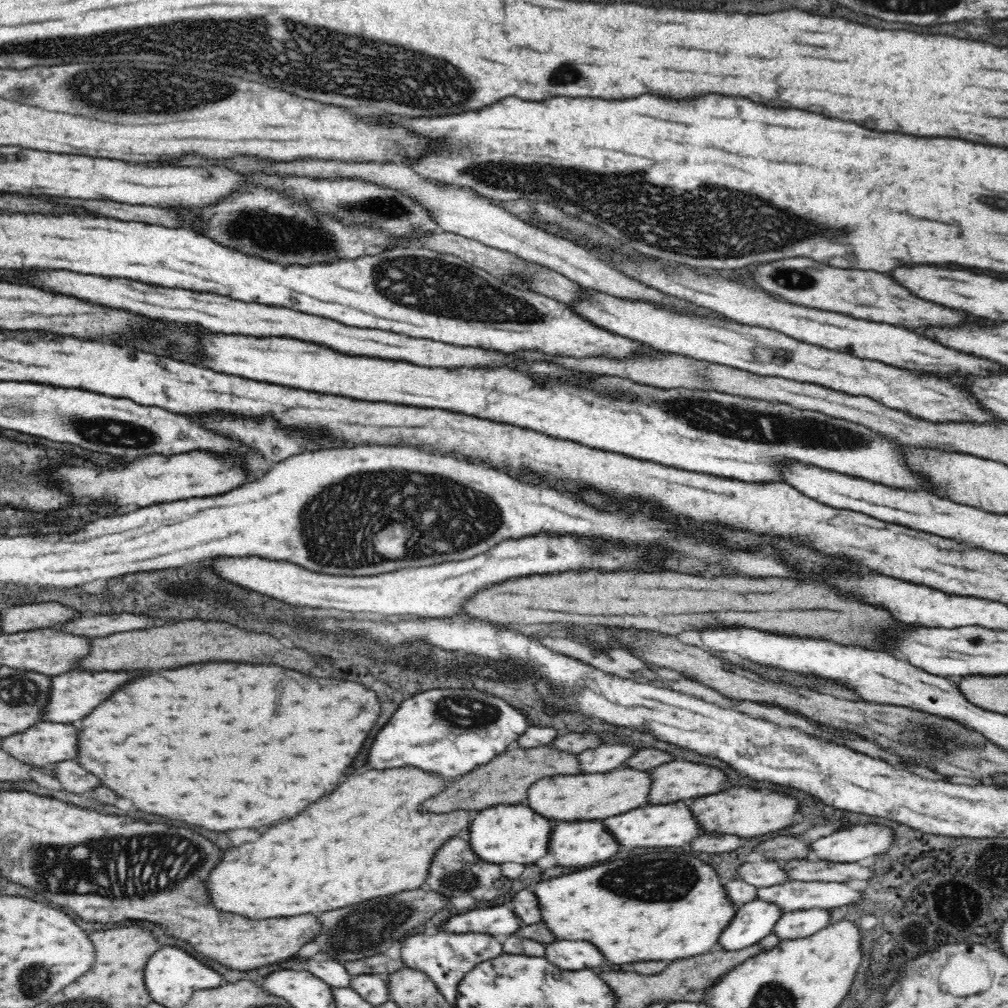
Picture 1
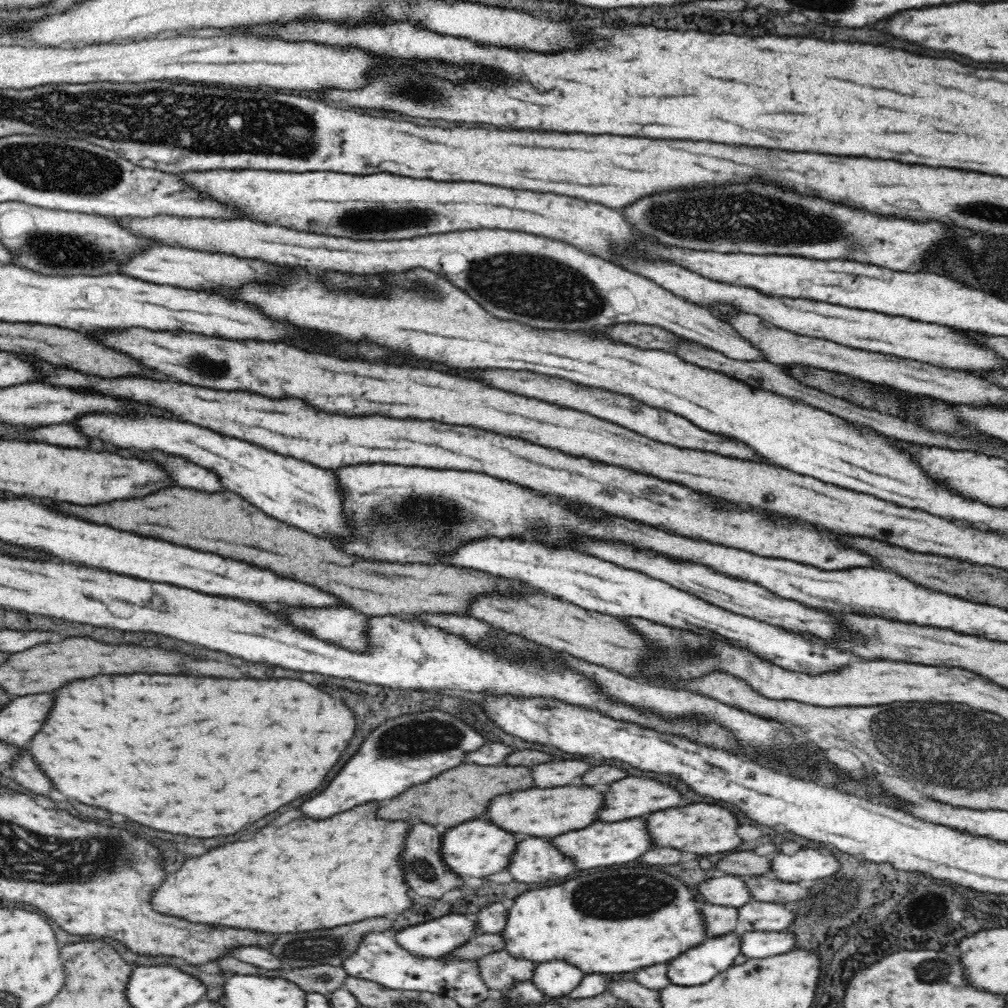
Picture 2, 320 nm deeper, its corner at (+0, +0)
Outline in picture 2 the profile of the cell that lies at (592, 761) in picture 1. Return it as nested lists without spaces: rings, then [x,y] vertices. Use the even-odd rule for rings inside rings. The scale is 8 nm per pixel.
[[[562,760],[562,762],[550,762],[550,764],[540,764],[532,768],[532,778],[536,788],[556,788],[556,786],[566,786],[580,778],[590,764],[582,760]]]

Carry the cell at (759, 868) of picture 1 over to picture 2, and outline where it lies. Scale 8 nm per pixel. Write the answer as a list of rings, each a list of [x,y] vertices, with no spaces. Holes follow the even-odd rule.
[[[720,874],[718,877],[701,882],[695,890],[696,898],[716,906],[739,909],[753,901],[743,877],[734,875]]]

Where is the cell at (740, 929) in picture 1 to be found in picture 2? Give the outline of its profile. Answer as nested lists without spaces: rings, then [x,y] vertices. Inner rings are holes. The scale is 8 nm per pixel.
[[[740,930],[721,937],[705,938],[700,946],[689,948],[678,958],[667,962],[668,980],[678,986],[694,986],[710,982],[717,974],[732,966],[732,962],[740,954]]]

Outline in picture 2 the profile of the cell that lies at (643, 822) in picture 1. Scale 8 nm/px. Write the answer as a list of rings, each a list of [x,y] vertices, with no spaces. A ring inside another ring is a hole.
[[[644,818],[624,820],[624,822],[594,822],[584,830],[568,832],[562,836],[552,838],[552,844],[566,856],[570,856],[576,862],[578,870],[590,870],[598,866],[612,866],[612,864],[624,864],[632,862],[644,854],[652,844],[648,840],[648,830],[644,824]]]

